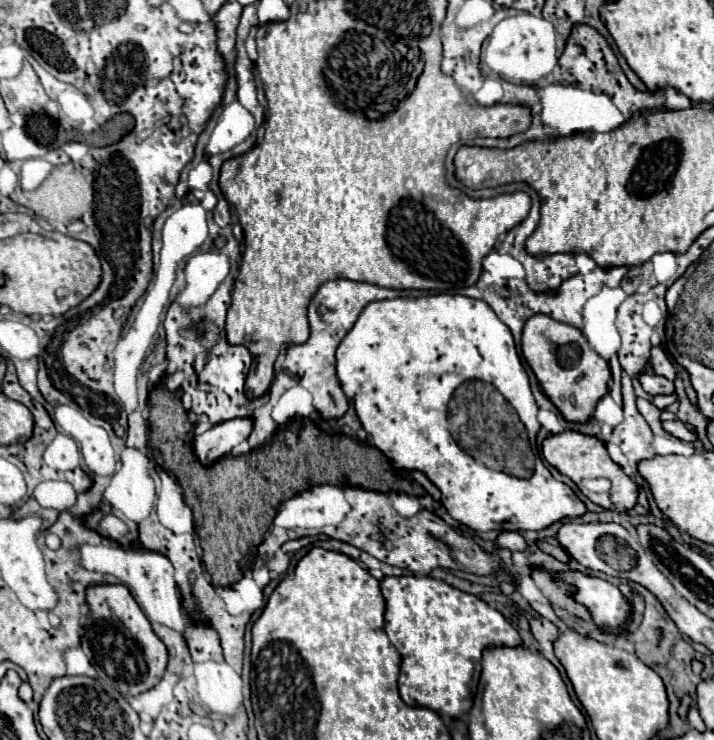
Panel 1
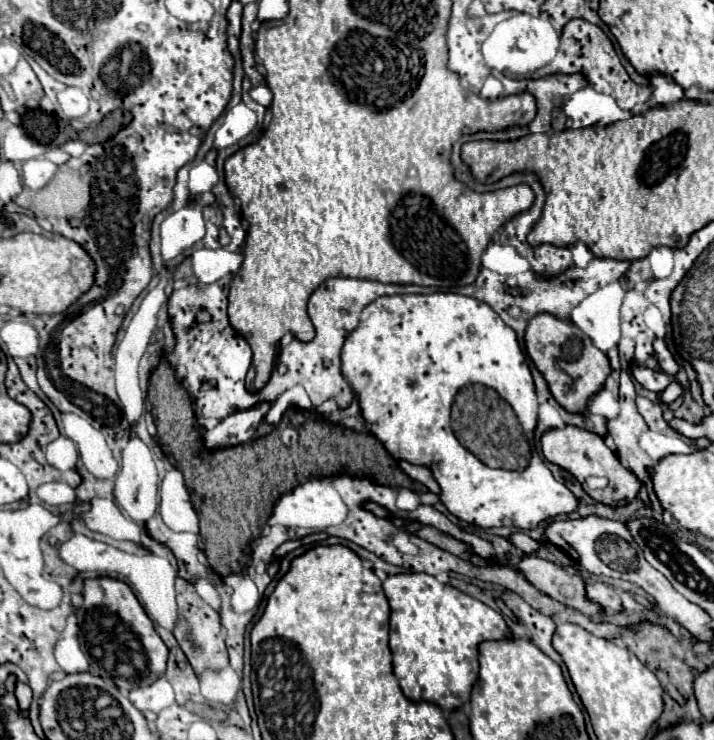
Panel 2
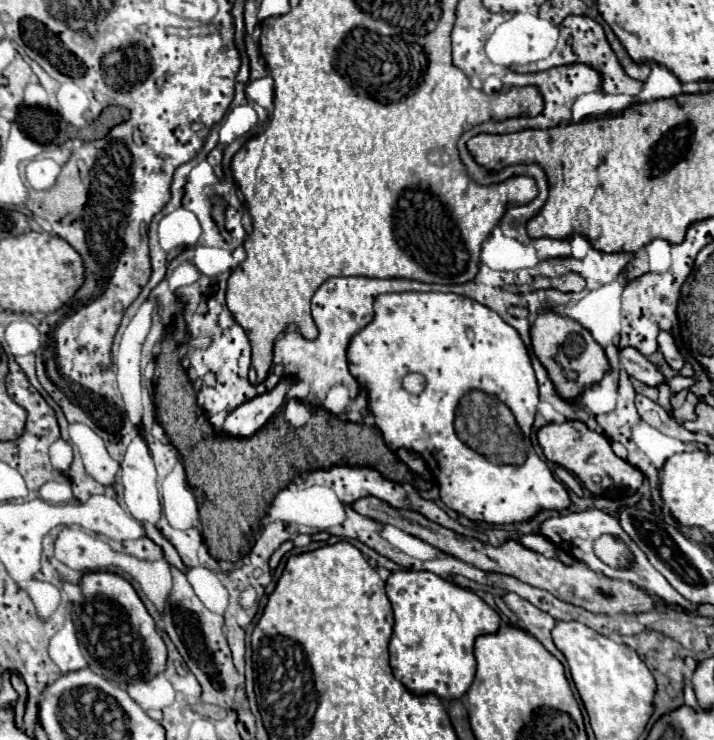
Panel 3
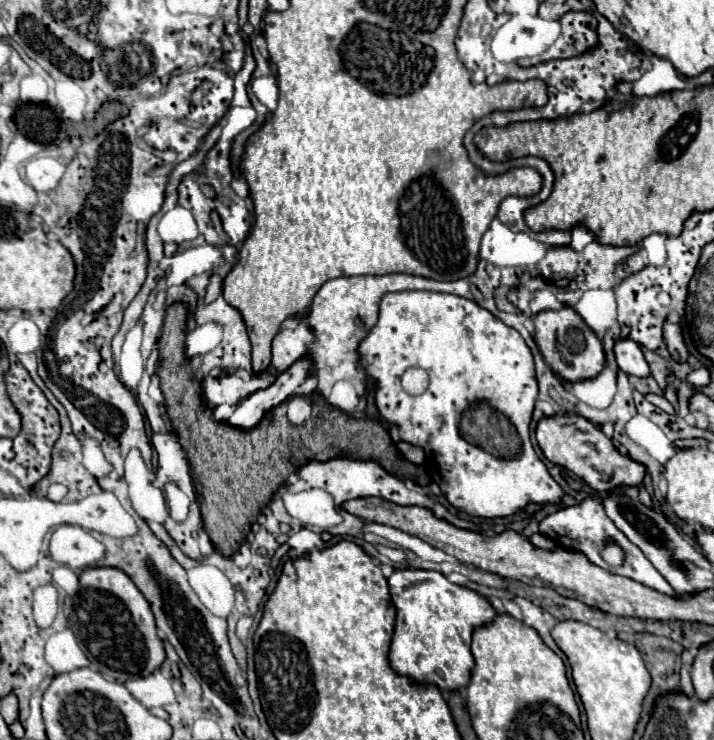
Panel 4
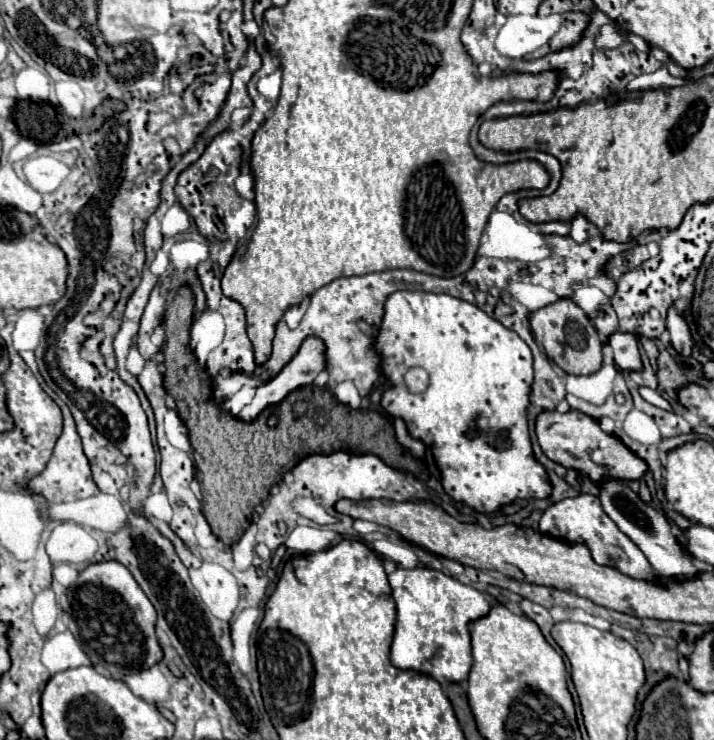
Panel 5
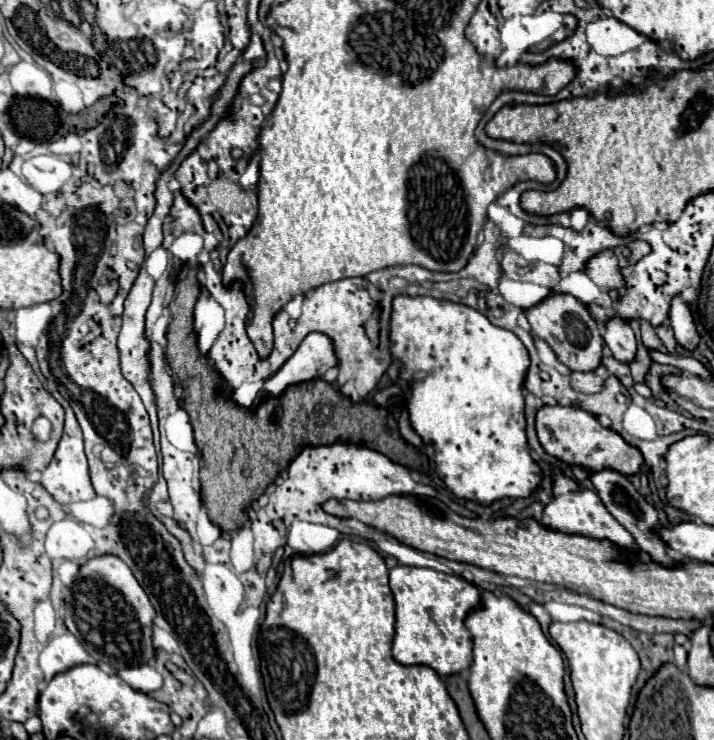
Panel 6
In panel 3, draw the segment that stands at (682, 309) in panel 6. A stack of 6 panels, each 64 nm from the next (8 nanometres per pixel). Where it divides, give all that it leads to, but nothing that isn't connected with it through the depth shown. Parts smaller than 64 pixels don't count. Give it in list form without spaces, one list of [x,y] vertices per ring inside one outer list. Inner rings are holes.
[[[664,330],[660,332],[660,336],[658,336],[658,348],[664,352],[666,362],[668,362],[674,370],[680,370],[680,368],[684,366],[684,356],[680,354],[678,344],[676,344],[672,332],[664,332]]]

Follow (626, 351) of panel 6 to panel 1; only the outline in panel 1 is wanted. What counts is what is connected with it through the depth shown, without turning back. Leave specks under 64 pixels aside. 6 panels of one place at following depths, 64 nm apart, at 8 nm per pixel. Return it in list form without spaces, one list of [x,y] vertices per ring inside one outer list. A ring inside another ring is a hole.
[[[642,372],[642,374],[638,376],[638,380],[640,380],[642,388],[644,388],[648,394],[652,394],[652,396],[656,396],[656,394],[666,394],[666,392],[672,392],[672,390],[674,390],[674,384],[672,384],[670,380],[664,380],[664,376],[656,376],[656,374],[652,374],[652,372]]]

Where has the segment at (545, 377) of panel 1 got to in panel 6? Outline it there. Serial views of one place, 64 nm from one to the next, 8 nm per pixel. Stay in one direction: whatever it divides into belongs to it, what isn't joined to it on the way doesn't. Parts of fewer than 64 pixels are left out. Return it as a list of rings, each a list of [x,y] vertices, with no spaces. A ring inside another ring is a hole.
[[[550,294],[540,304],[534,304],[526,310],[526,318],[532,326],[532,334],[546,340],[550,348],[556,352],[558,360],[570,370],[590,372],[600,366],[604,340],[600,336],[598,322],[592,318],[586,304],[576,300],[570,294]]]

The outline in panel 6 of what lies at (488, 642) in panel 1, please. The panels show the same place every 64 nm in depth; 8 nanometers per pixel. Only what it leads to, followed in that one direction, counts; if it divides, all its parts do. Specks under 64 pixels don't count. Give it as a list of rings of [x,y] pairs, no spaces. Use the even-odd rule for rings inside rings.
[[[394,566],[390,570],[390,588],[395,602],[394,660],[400,664],[426,664],[440,676],[466,670],[472,662],[472,640],[464,626],[468,610],[480,604],[478,586],[456,574],[422,570],[414,566]]]

